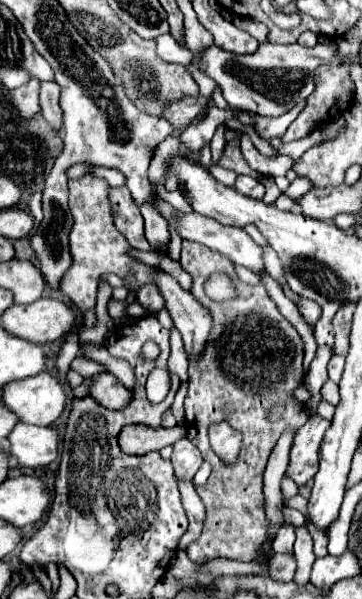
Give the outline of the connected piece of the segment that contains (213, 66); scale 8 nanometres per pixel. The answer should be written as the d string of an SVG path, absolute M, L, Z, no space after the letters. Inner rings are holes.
M265 43L253 55L233 57L233 53L223 51L219 47L209 47L203 57L197 61L199 69L215 79L215 83L223 89L223 95L231 107L237 107L251 115L261 117L279 117L293 109L297 101L311 95L315 89L313 73L315 67L323 63L337 63L341 57L337 55L337 45L315 45L315 47L301 47L299 43L293 45L271 45Z

